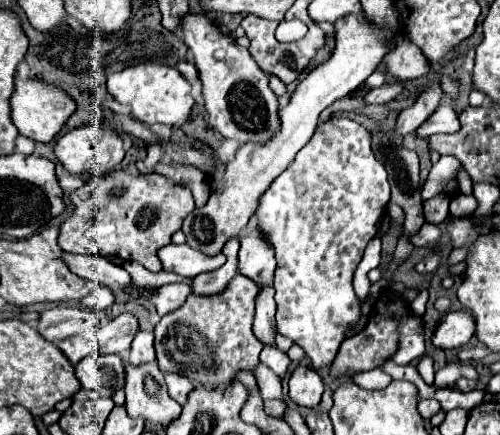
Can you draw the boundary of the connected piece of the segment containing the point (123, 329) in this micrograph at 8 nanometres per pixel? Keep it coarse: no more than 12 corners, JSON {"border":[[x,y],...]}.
{"border":[[124,312],[98,332],[98,352],[126,356],[138,320]]}

